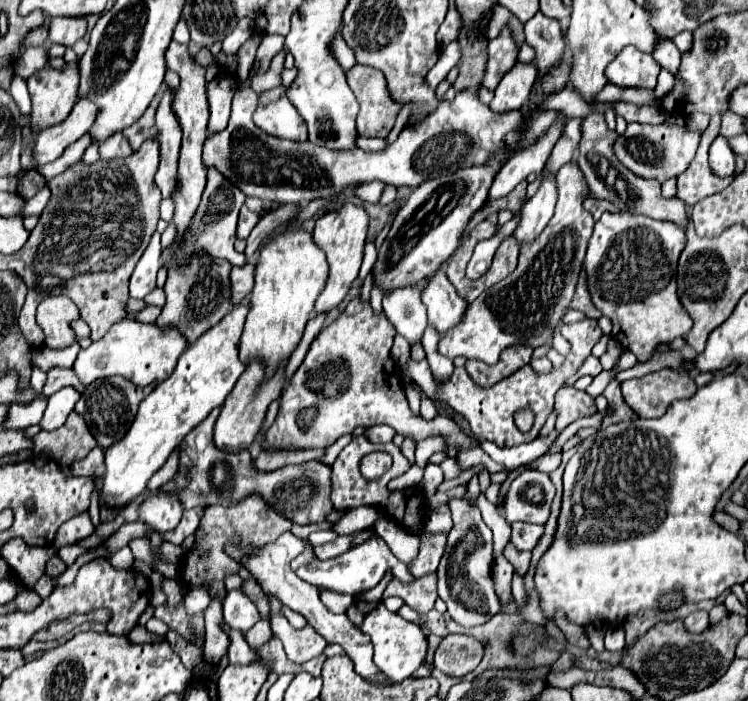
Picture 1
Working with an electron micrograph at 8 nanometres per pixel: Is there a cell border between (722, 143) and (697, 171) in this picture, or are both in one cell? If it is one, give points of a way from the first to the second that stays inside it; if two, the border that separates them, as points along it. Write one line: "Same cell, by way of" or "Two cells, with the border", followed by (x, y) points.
Two cells, with the border (720, 134), (712, 142), (708, 152), (709, 169), (712, 174), (715, 174), (715, 177), (727, 178), (734, 176)

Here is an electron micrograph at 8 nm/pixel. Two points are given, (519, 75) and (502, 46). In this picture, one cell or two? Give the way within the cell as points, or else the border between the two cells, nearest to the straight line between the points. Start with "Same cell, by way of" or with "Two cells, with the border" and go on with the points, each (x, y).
Two cells, with the border (492, 92), (495, 91), (495, 89), (498, 87), (498, 84), (500, 84), (502, 78), (507, 74), (507, 71), (510, 71), (515, 66), (515, 63)

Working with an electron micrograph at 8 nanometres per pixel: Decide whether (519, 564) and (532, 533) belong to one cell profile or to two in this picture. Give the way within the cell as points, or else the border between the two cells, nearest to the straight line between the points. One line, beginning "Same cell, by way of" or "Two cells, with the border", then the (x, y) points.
Two cells, with the border (511, 543), (514, 543), (514, 546), (516, 546), (518, 550), (533, 551)

